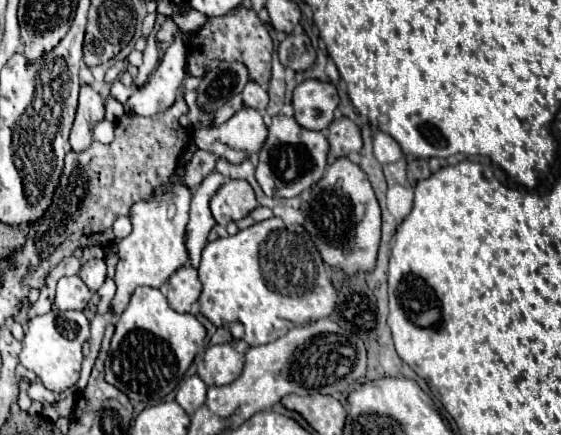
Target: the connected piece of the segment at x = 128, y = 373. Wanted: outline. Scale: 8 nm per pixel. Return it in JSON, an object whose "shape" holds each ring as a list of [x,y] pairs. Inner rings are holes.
{"shape":[[[139,286],[115,324],[105,360],[105,380],[135,402],[145,402],[147,406],[159,404],[177,388],[197,354],[197,344],[201,344],[205,336],[205,326],[193,314],[175,312],[159,288]]]}

